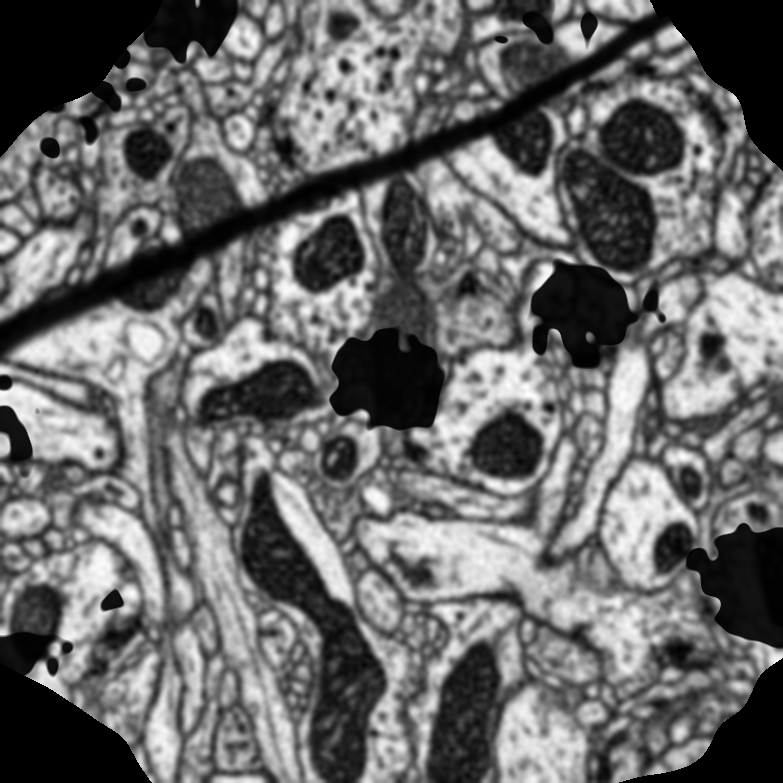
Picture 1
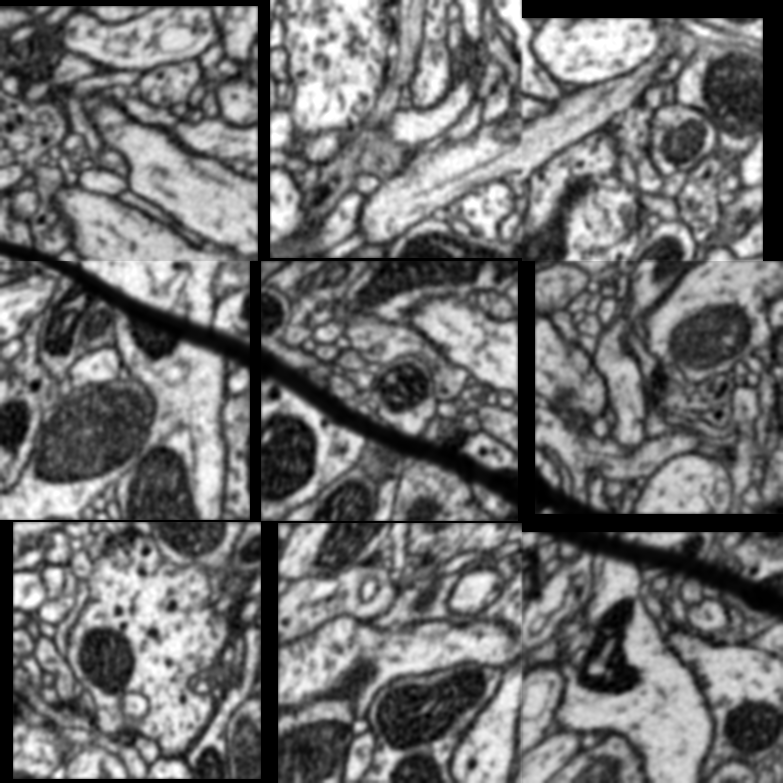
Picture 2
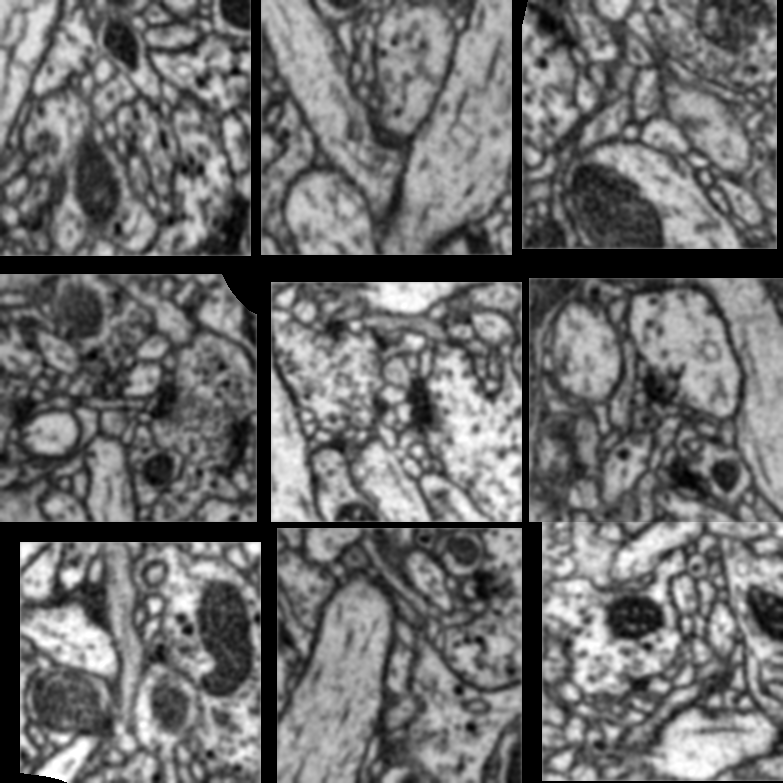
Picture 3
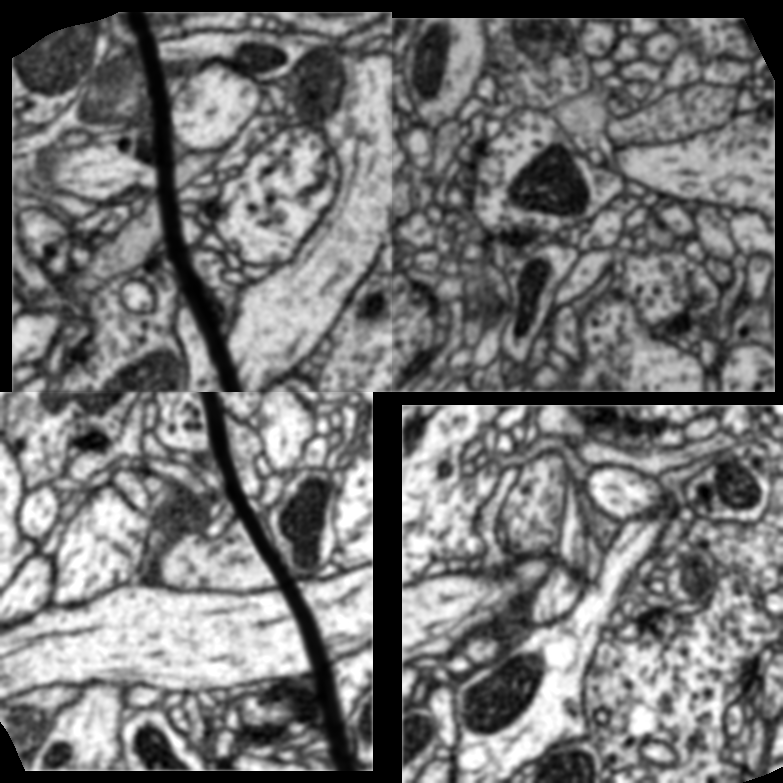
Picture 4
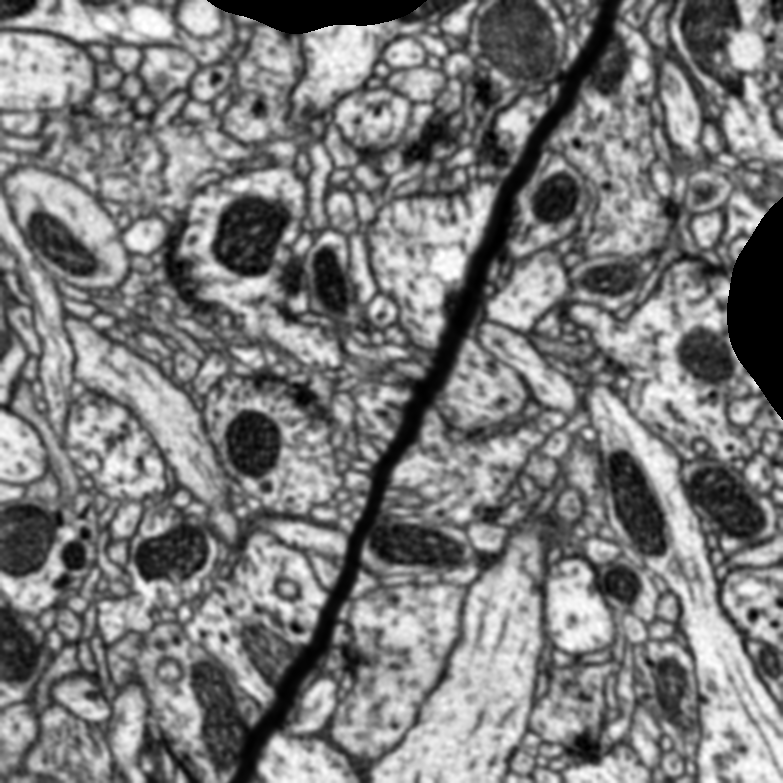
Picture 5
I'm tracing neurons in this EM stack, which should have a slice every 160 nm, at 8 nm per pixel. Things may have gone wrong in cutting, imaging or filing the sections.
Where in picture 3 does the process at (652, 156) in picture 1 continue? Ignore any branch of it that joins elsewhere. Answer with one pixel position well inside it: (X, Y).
(265, 198)

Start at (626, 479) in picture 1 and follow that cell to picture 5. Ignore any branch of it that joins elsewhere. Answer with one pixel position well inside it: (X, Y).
(4, 445)

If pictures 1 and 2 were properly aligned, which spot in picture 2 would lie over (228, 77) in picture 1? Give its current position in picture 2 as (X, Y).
(48, 548)

